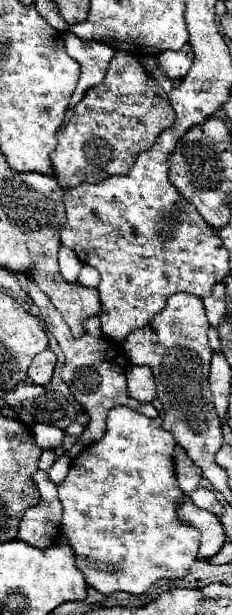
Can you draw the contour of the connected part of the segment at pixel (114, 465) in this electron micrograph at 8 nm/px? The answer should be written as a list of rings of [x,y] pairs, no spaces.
[[[120,406],[108,414],[104,438],[86,446],[74,458],[66,480],[58,486],[64,506],[62,528],[76,552],[76,566],[88,586],[98,592],[112,594],[122,590],[128,594],[144,594],[160,578],[184,578],[196,560],[200,532],[184,526],[176,518],[182,490],[174,476],[174,446],[172,434],[162,428],[162,418],[146,418]]]

